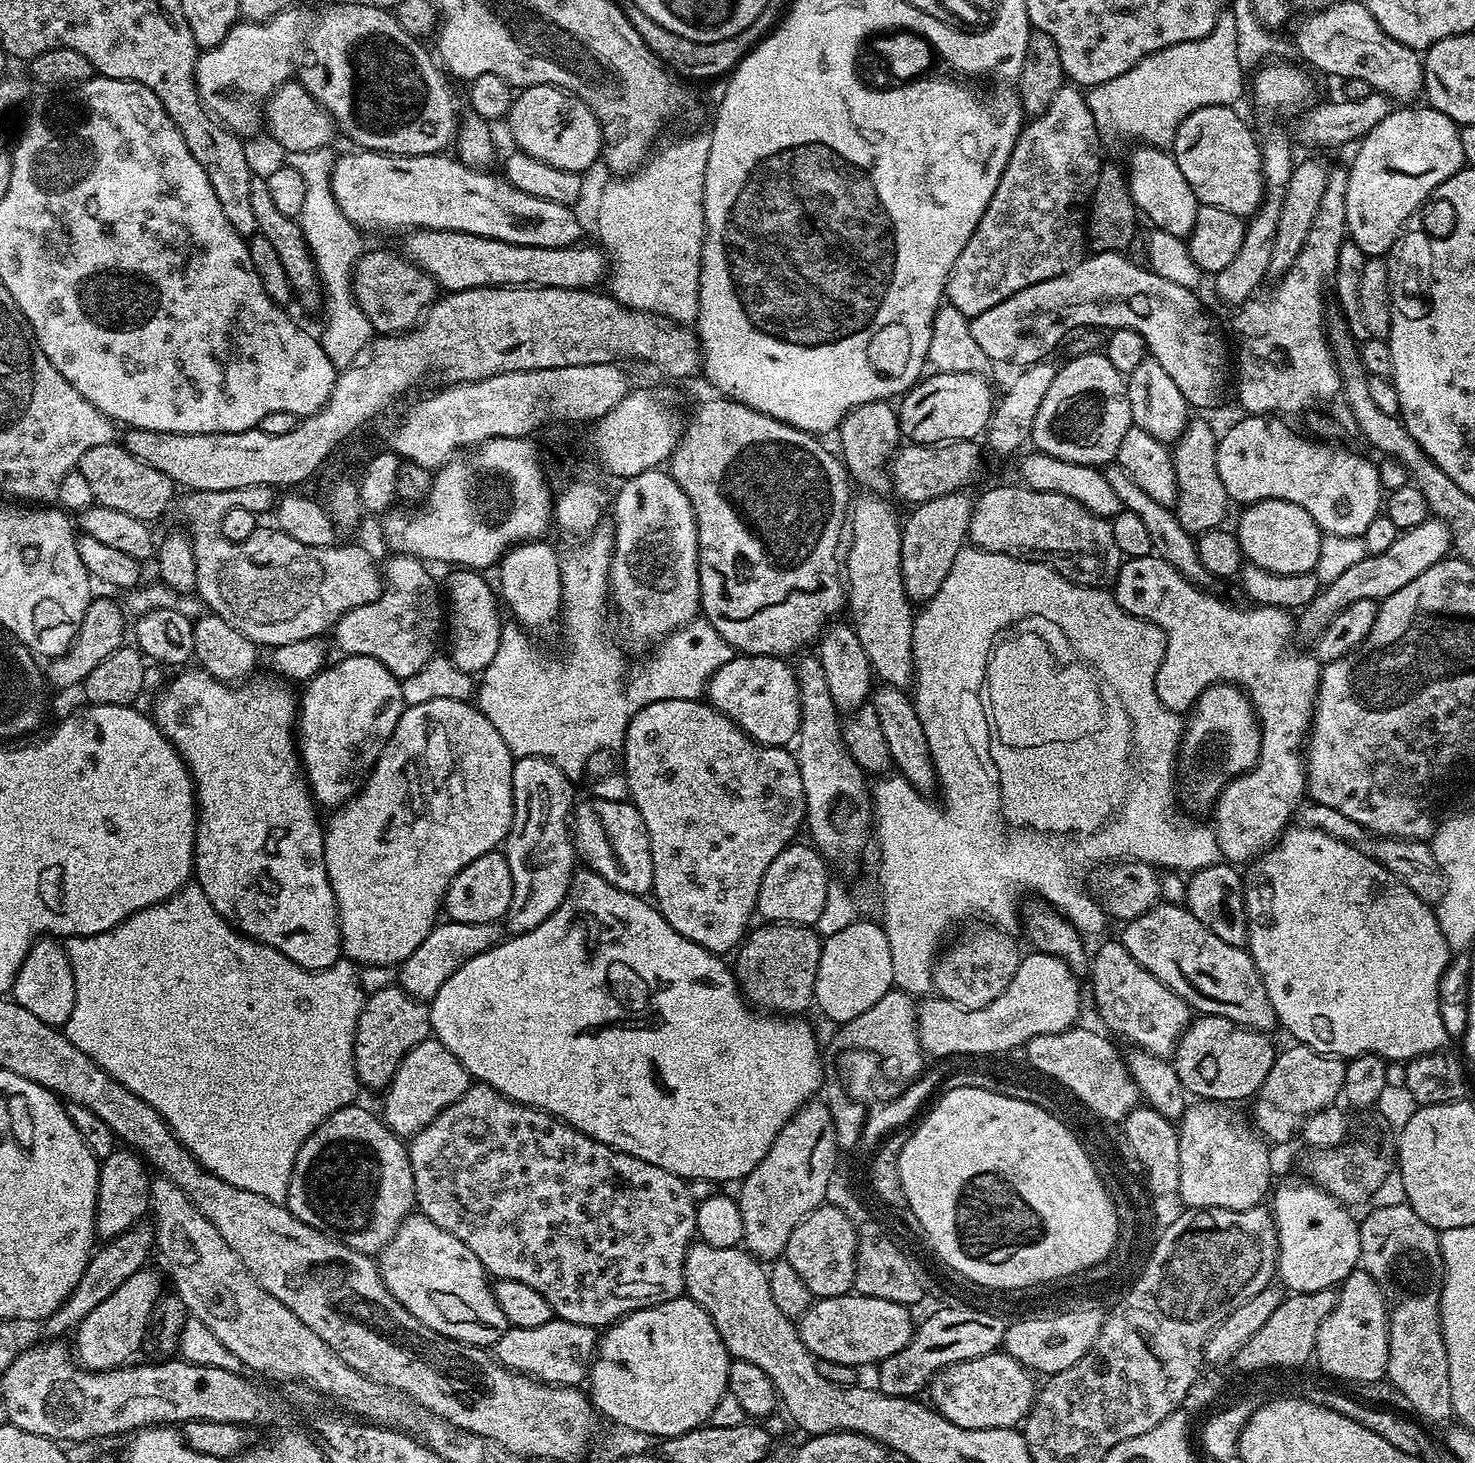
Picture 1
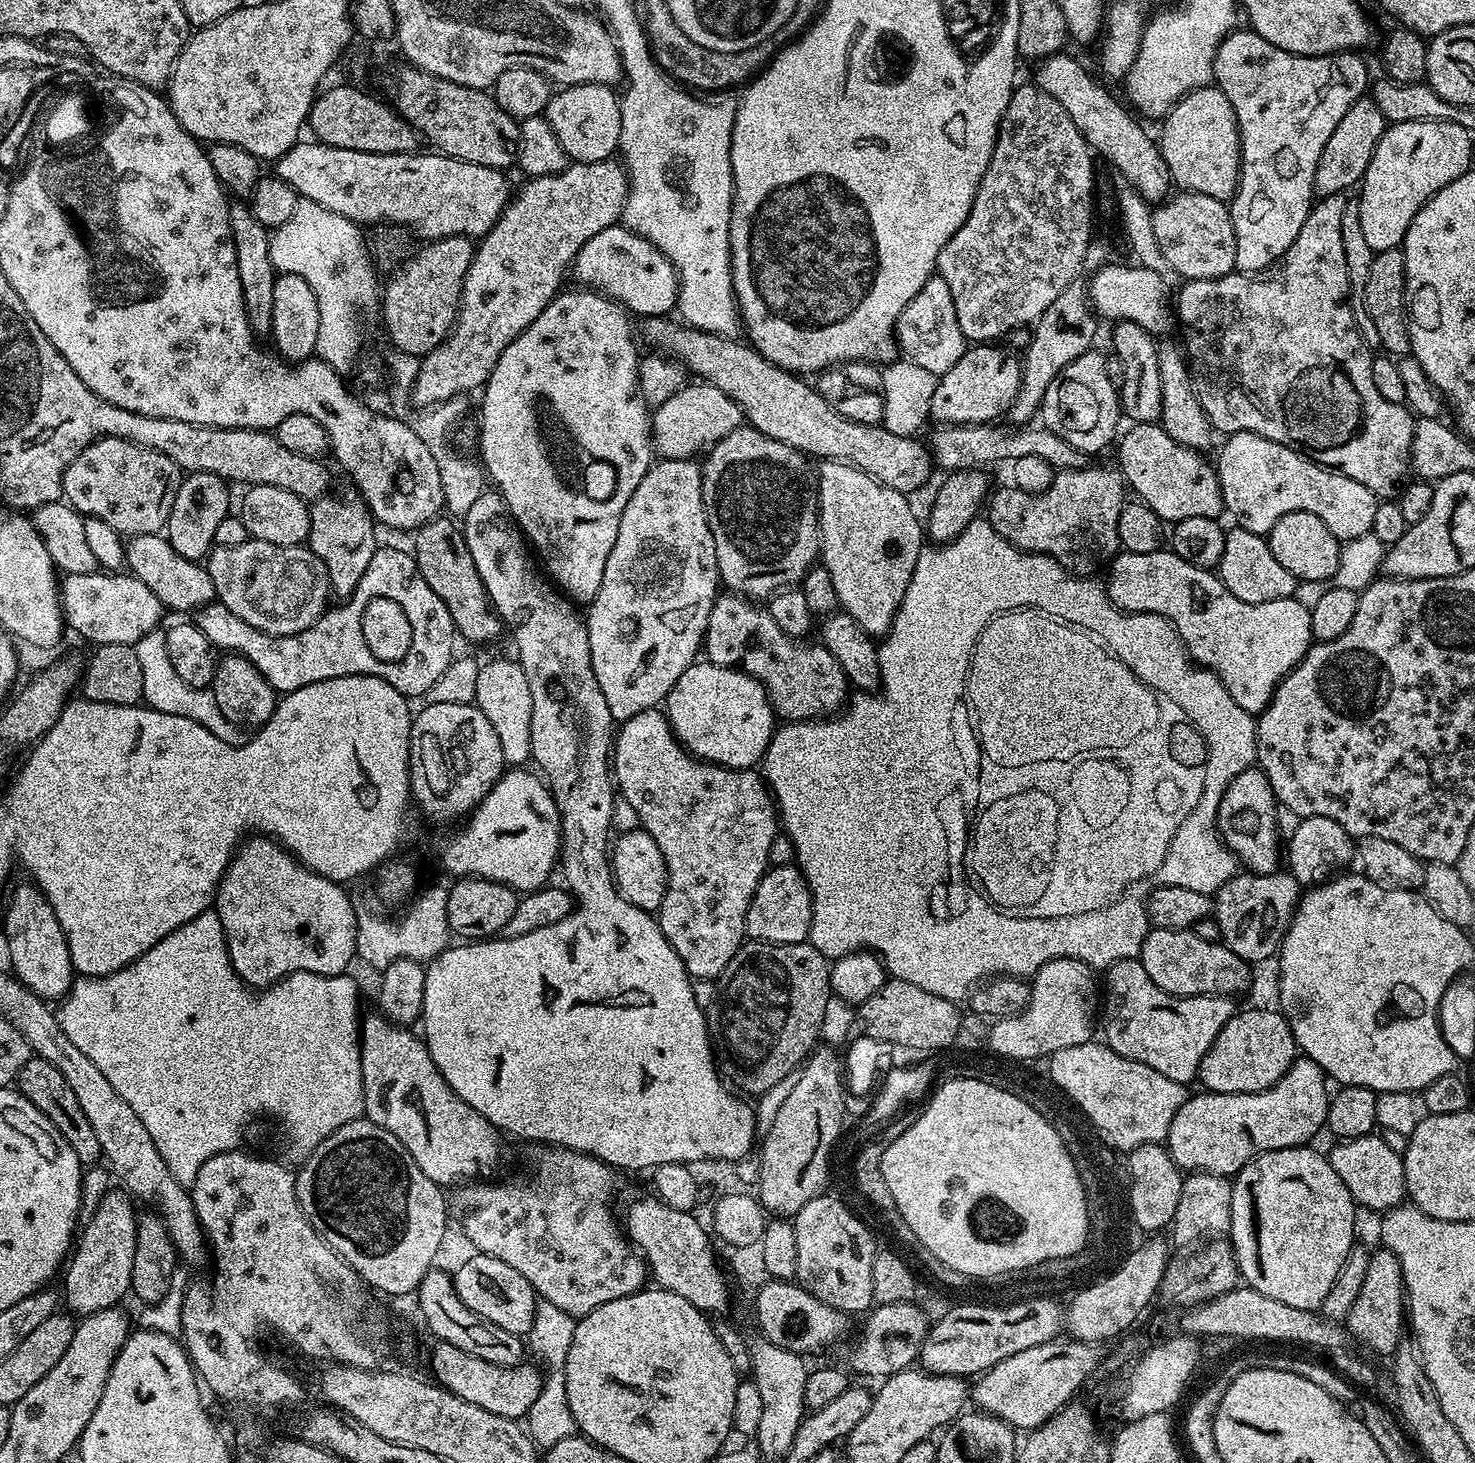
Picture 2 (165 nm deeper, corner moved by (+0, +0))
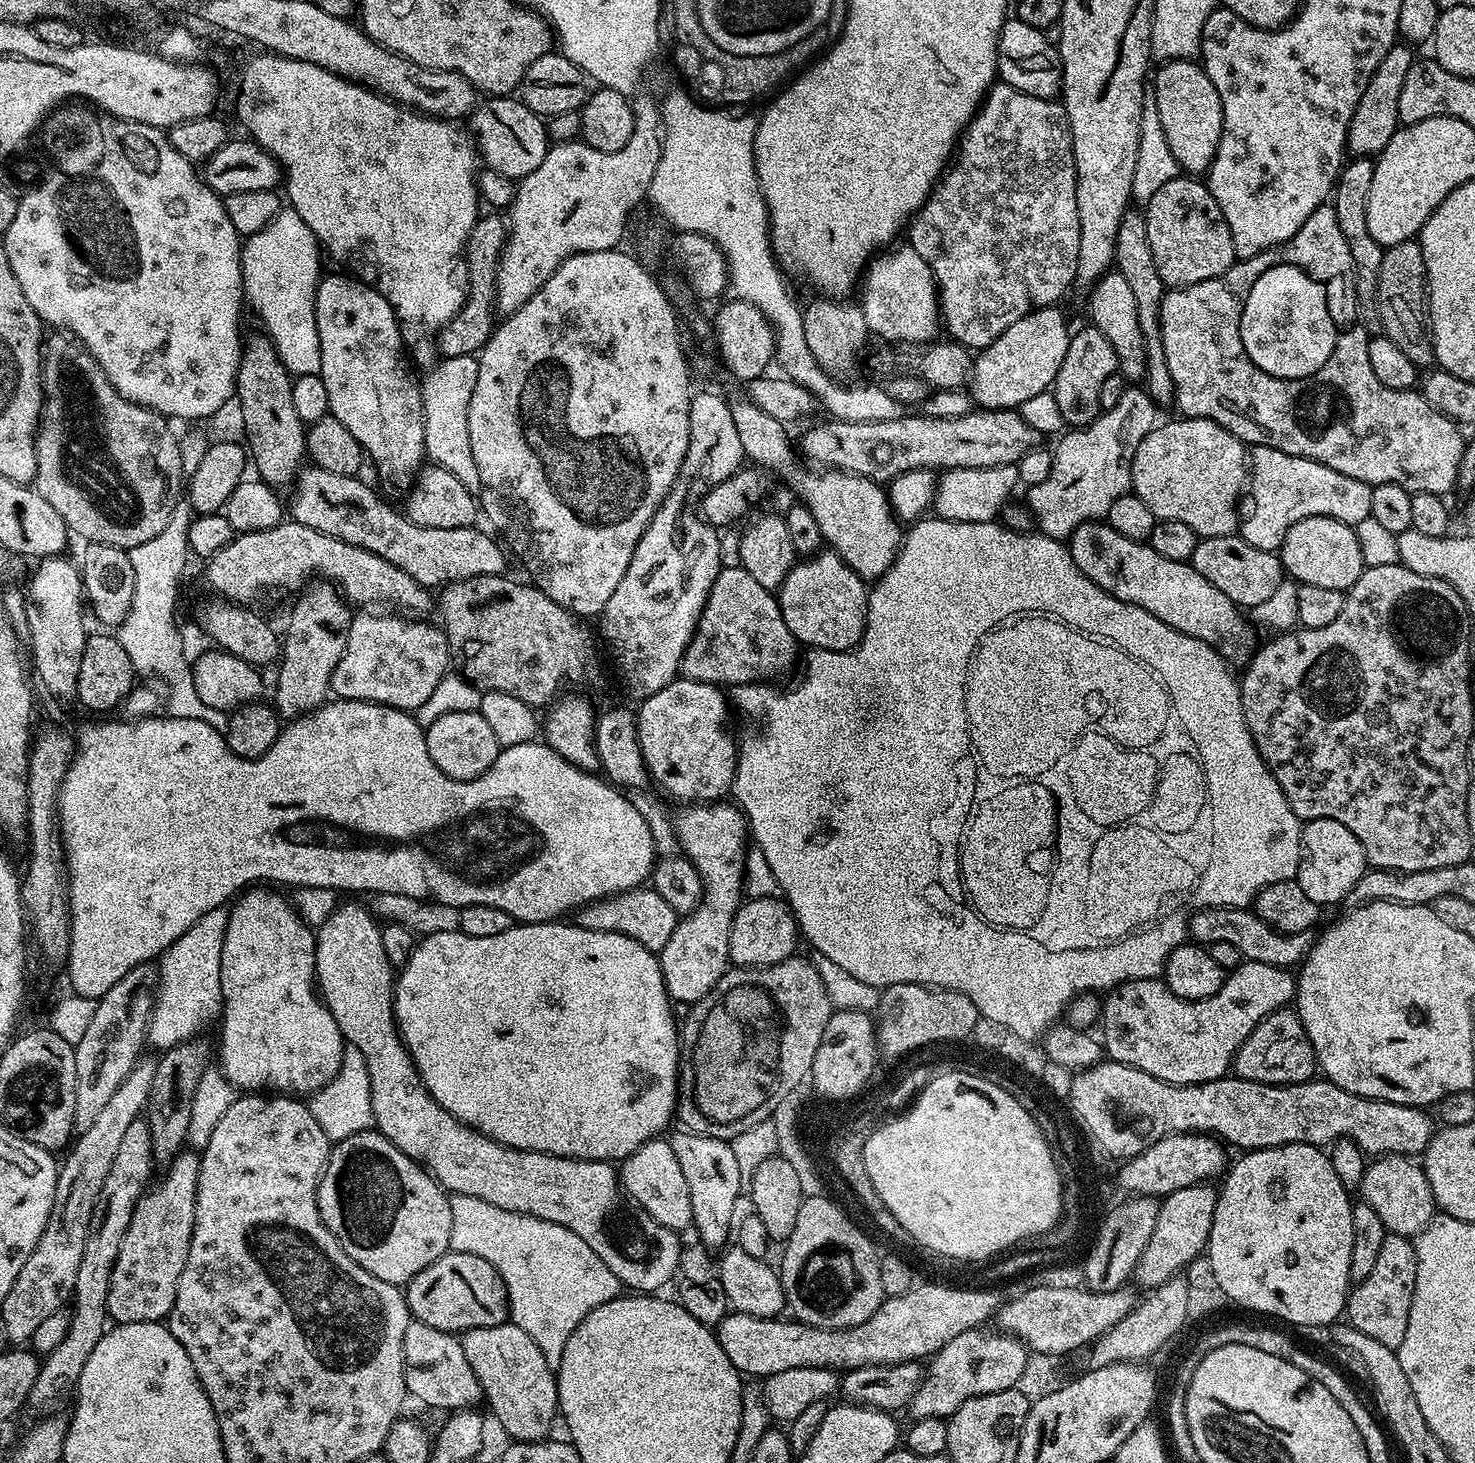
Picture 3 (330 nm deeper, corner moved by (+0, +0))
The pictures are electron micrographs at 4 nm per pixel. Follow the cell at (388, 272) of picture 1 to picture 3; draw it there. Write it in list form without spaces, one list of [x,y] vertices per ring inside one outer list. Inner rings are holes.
[[[481,215],[474,230],[470,230],[468,247],[462,257],[466,265],[466,295],[460,313],[444,327],[435,337],[436,346],[441,357],[476,356],[484,343],[491,338],[494,331],[494,309],[496,306],[496,267],[504,243],[508,241],[508,222],[503,215]]]

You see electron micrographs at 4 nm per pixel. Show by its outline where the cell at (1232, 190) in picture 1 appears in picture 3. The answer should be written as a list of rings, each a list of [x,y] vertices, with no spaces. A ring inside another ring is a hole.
[[[1195,59],[1169,60],[1159,67],[1154,91],[1158,98],[1158,114],[1162,118],[1166,142],[1185,173],[1207,173],[1216,157],[1224,129],[1222,98],[1218,90],[1214,90],[1214,82],[1210,82],[1203,67]]]

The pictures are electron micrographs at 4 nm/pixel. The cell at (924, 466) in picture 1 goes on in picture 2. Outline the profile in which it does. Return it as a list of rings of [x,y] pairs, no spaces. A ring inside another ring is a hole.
[[[668,316],[647,317],[641,323],[644,325],[641,328],[639,325],[638,328],[643,343],[645,340],[652,347],[649,349],[659,349],[661,353],[667,354],[671,359],[679,360],[691,375],[692,372],[696,375],[693,377],[699,378],[703,383],[718,386],[718,390],[722,390],[724,394],[730,394],[730,398],[734,398],[734,402],[738,402],[738,406],[743,410],[747,423],[762,434],[766,434],[778,442],[786,442],[804,453],[805,456],[815,458],[820,462],[841,460],[844,464],[849,464],[870,474],[870,478],[905,494],[913,494],[912,492],[918,491],[931,478],[932,472],[934,473],[934,461],[929,445],[925,441],[923,444],[920,438],[916,436],[899,437],[880,424],[854,422],[850,418],[838,414],[838,410],[834,410],[834,406],[830,402],[826,402],[826,398],[822,398],[822,394],[817,392],[811,383],[807,384],[804,381],[807,379],[801,378],[795,372],[785,372],[783,368],[774,366],[764,355],[756,351],[751,343],[739,344],[736,338],[717,336],[715,332],[703,332],[697,328],[687,327],[680,322],[671,324],[670,321]]]

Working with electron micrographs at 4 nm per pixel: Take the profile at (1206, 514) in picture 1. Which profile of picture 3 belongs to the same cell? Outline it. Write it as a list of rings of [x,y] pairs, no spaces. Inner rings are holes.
[[[1130,210],[1122,218],[1116,243],[1115,271],[1121,272],[1134,294],[1134,303],[1138,305],[1138,326],[1142,326],[1142,338],[1146,346],[1146,364],[1143,387],[1148,397],[1158,406],[1171,405],[1176,398],[1174,378],[1170,378],[1170,366],[1166,366],[1166,349],[1162,346],[1162,326],[1160,311],[1166,285],[1158,278],[1158,266],[1154,266],[1154,254],[1150,254],[1150,238],[1146,238],[1146,218],[1143,211]]]

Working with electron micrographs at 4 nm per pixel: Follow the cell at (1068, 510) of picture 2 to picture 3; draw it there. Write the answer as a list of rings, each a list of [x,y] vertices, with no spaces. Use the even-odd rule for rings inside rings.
[[[1130,386],[1118,406],[1101,411],[1094,422],[1065,431],[1059,437],[1061,440],[1052,452],[1050,475],[1027,489],[1026,507],[1043,535],[1067,541],[1083,524],[1103,521],[1110,506],[1118,498],[1129,495],[1134,454],[1142,446],[1142,438],[1156,427],[1156,412],[1158,405],[1148,397],[1147,391]]]

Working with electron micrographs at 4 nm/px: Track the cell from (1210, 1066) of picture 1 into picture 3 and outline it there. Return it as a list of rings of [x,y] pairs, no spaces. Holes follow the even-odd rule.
[[[1285,1006],[1262,1018],[1262,1022],[1250,1030],[1250,1038],[1242,1042],[1232,1060],[1232,1068],[1235,1075],[1244,1080],[1263,1084],[1303,1084],[1304,1081],[1313,1079],[1318,1068],[1316,1055],[1300,1021],[1300,1015],[1291,1007]]]

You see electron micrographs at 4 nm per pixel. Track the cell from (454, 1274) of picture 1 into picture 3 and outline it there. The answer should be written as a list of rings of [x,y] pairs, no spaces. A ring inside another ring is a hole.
[[[505,1322],[498,1326],[490,1326],[489,1328],[474,1328],[469,1332],[463,1333],[460,1336],[460,1345],[462,1350],[466,1350],[466,1362],[470,1362],[470,1370],[474,1370],[474,1374],[478,1374],[478,1382],[484,1388],[484,1400],[488,1408],[492,1411],[492,1416],[498,1423],[504,1427],[504,1432],[508,1435],[508,1438],[512,1440],[542,1440],[549,1435],[548,1432],[552,1428],[552,1423],[557,1423],[558,1409],[560,1407],[560,1399],[558,1398],[558,1390],[556,1389],[556,1372],[546,1362],[546,1358],[542,1354],[542,1350],[538,1350],[537,1344],[534,1342],[534,1338],[530,1338],[530,1334],[526,1334],[526,1330],[522,1330],[517,1324],[511,1322]]]

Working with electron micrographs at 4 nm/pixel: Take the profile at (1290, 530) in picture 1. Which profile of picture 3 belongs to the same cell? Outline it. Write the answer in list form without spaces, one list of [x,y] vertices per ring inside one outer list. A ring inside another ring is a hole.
[[[1329,516],[1302,518],[1302,522],[1294,522],[1294,526],[1286,530],[1278,555],[1285,573],[1297,584],[1323,586],[1342,593],[1347,593],[1354,586],[1354,582],[1358,582],[1366,567],[1362,558],[1362,546],[1358,546],[1355,527]]]

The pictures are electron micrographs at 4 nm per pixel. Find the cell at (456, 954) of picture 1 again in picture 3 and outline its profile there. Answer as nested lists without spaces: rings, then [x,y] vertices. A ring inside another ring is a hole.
[[[651,886],[632,888],[628,892],[620,892],[617,896],[606,896],[602,900],[595,900],[592,904],[585,904],[575,913],[575,923],[582,928],[602,930],[614,934],[626,934],[626,938],[634,938],[634,942],[642,942],[650,951],[660,953],[662,946],[670,942],[670,934],[674,934],[678,913],[662,894],[658,894]]]

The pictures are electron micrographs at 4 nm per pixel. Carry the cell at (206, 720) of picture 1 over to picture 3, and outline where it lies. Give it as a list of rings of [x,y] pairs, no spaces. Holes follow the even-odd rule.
[[[268,886],[249,887],[231,905],[228,913],[221,956],[223,1009],[222,1019],[219,1021],[218,1068],[237,1089],[247,1090],[252,1094],[267,1090],[272,1094],[308,1098],[336,1077],[344,1057],[346,1041],[338,1030],[338,1022],[334,1022],[332,1011],[324,1005],[314,987],[316,938],[313,929],[305,923],[293,901],[276,892],[279,891]]]

